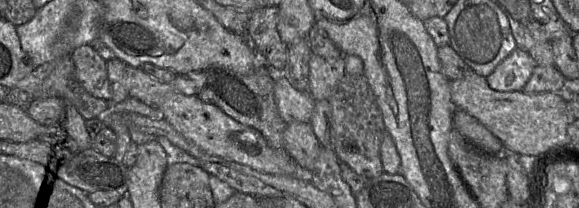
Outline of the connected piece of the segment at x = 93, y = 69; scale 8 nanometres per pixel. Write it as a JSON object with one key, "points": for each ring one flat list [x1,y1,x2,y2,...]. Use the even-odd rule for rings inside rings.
{"points":[[90,44,82,45,69,54,75,66,75,78,91,95,109,101,111,86,108,78,108,57]]}

